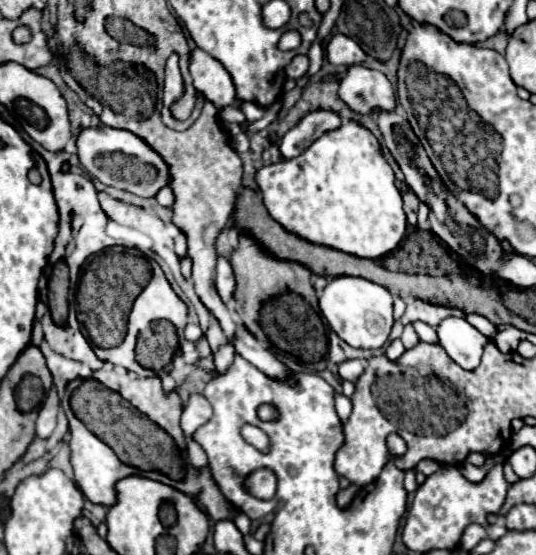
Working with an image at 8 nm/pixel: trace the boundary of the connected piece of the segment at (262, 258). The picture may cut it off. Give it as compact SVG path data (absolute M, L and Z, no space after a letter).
M248 232L240 234L240 244L238 244L238 250L232 252L230 264L234 268L234 276L238 282L238 286L236 286L236 312L240 314L242 324L260 342L268 342L268 338L264 338L264 332L260 330L260 302L266 302L268 298L280 298L280 294L284 294L284 290L296 290L296 294L304 294L304 298L308 298L308 302L312 302L312 306L318 306L316 292L310 284L312 272L300 264L282 262L282 260L268 256Z

